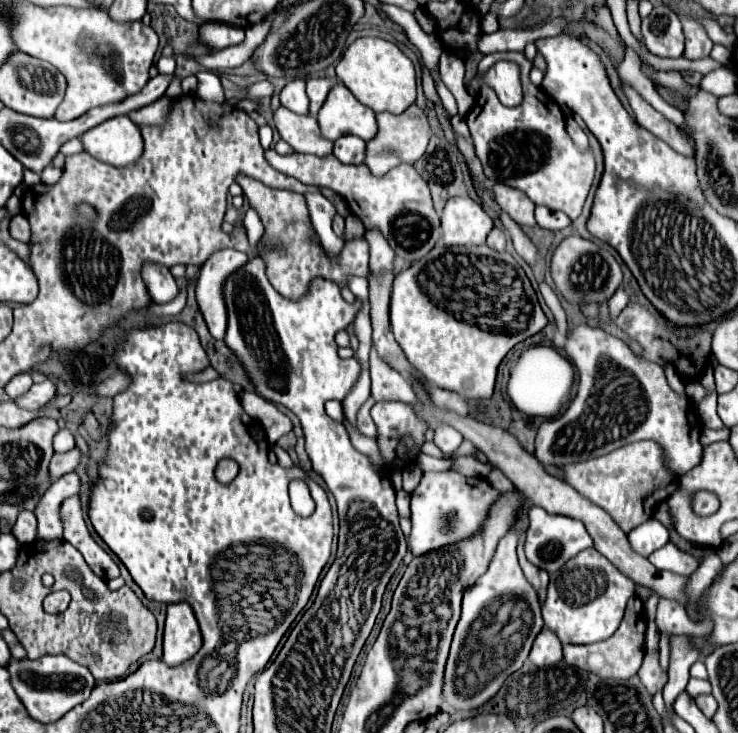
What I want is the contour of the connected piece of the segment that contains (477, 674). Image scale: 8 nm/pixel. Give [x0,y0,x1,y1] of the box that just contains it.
[443,527,543,709]

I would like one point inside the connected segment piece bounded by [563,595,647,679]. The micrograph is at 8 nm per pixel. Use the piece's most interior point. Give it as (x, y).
(619, 657)

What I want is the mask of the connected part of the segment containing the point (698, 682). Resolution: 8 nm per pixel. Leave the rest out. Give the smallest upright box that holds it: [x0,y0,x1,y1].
[686,678,712,698]

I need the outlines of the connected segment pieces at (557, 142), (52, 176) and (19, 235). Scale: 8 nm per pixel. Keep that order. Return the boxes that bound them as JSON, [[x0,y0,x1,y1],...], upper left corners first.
[[465,51,595,219],[41,165,61,185],[9,215,31,243]]

